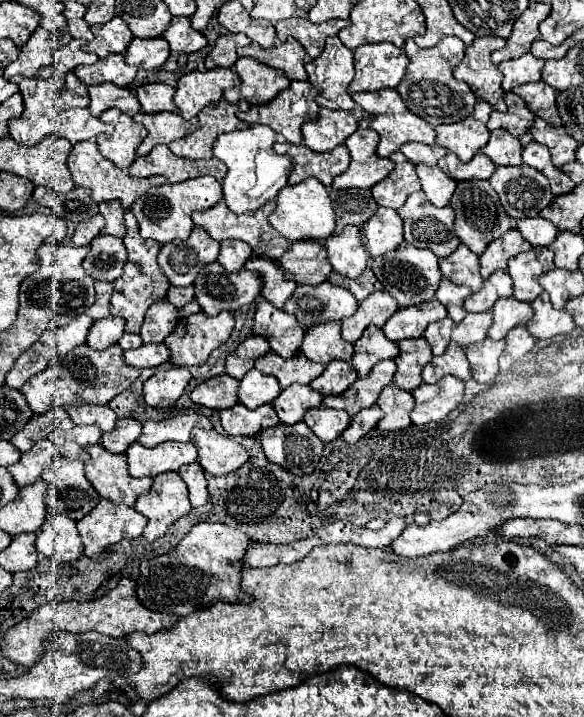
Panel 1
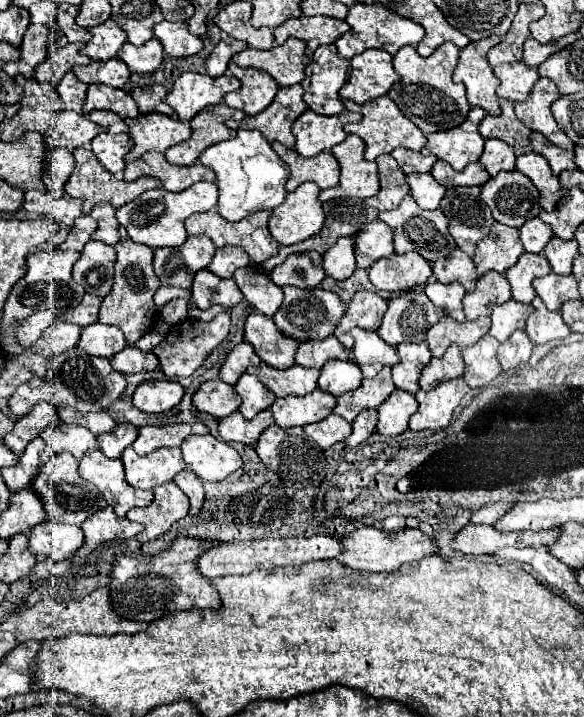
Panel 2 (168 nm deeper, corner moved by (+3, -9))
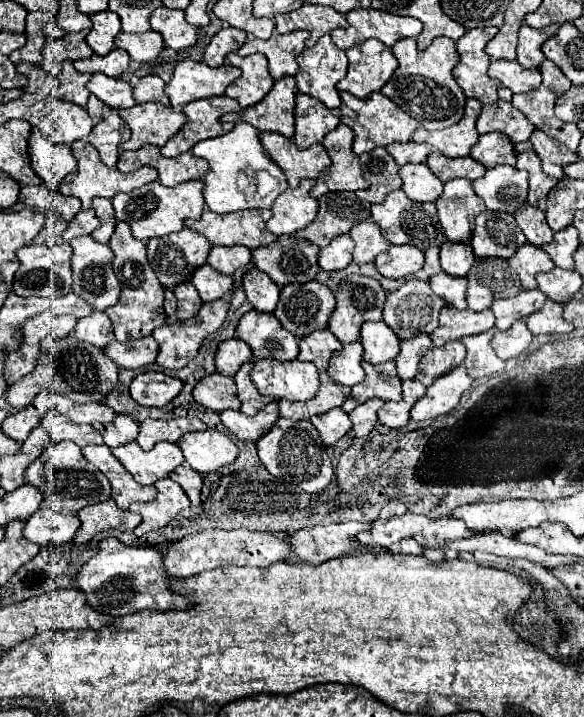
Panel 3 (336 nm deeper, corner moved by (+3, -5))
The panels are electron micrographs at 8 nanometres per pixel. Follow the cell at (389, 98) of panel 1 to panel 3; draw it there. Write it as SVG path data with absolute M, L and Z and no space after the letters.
M341 92L341 100L345 106L349 106L351 110L357 112L355 120L343 118L343 122L347 126L351 126L355 132L355 142L353 142L355 154L365 154L365 152L371 152L375 146L389 146L391 142L411 142L413 132L421 126L417 120L413 120L409 114L405 114L395 102L391 102L381 92L375 92L365 98L355 98L353 94Z

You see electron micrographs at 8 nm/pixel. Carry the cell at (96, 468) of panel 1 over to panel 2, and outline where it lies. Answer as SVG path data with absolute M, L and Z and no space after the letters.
M101 450L87 452L79 460L79 474L93 482L117 516L125 516L135 506L147 506L153 500L151 490L139 490L127 484L119 458L107 458Z

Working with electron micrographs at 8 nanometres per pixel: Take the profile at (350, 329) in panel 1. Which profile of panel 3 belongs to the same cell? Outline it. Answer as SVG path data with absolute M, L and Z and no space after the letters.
M349 276L339 284L335 298L337 308L331 314L329 330L345 346L359 340L359 328L363 322L381 320L387 292L375 278Z

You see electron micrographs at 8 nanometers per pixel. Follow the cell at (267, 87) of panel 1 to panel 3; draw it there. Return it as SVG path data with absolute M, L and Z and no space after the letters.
M229 54L227 60L229 64L237 66L243 72L241 78L235 80L235 86L239 88L237 102L241 104L241 108L253 106L259 100L263 100L275 82L269 74L267 58L263 54L249 54L245 58L237 54Z

